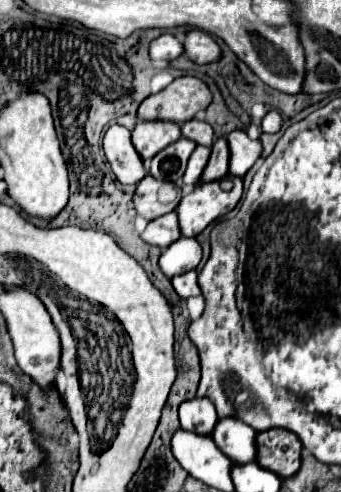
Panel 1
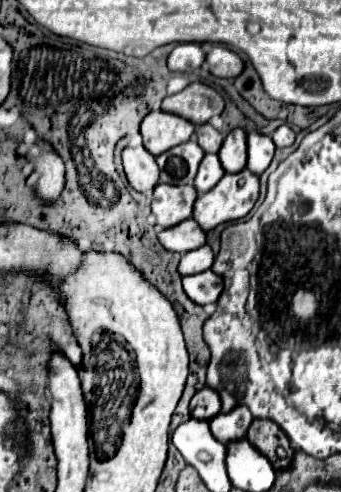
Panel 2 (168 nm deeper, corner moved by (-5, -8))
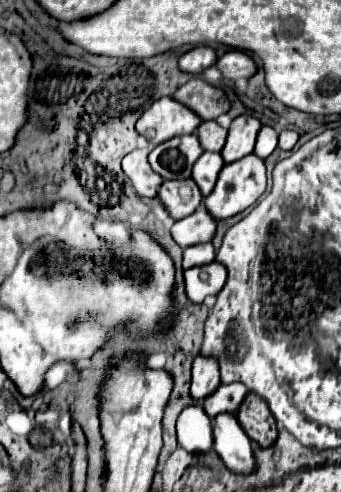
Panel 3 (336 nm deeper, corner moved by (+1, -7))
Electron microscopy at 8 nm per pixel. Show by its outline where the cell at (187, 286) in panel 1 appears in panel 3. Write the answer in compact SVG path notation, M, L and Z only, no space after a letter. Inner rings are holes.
M216 261L184 271L186 295L192 303L204 303L206 297L218 295L224 283L226 283L226 269Z

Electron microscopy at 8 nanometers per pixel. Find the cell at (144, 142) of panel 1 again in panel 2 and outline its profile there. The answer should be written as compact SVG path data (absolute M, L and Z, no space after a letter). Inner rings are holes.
M154 110L150 112L140 126L142 138L144 138L144 146L150 154L158 156L162 152L166 152L168 148L174 148L182 142L188 142L194 134L196 126L178 116L178 114L168 114L164 110Z

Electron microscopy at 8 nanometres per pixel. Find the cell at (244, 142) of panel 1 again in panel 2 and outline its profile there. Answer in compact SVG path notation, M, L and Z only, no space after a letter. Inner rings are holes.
M250 132L248 134L248 164L246 168L252 170L254 174L262 174L274 156L274 142L270 136L262 134L262 132Z

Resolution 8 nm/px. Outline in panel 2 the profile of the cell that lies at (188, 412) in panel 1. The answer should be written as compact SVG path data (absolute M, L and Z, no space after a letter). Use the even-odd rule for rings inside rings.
M202 388L192 396L190 414L198 420L210 420L220 412L220 396L212 388Z

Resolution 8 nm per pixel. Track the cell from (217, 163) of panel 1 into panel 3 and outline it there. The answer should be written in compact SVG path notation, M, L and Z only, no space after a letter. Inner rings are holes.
M252 115L236 117L228 129L226 145L220 151L224 163L232 163L236 159L250 155L254 149L254 143L256 143L258 129L260 129L260 121L256 117L252 117Z

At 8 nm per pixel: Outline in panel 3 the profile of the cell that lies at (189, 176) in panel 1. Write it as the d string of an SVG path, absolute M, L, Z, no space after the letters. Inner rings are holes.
M202 153L200 159L194 163L192 179L200 187L202 195L208 195L212 191L222 165L224 165L224 161L222 161L220 153Z

